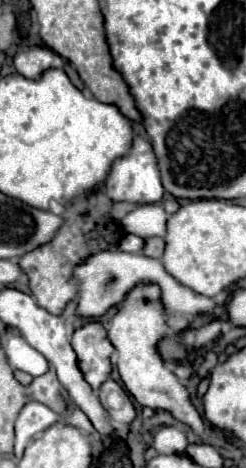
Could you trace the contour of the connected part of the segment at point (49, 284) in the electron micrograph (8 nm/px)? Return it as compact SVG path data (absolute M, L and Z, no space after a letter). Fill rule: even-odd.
M95 190L93 194L83 196L79 198L79 202L73 202L73 204L77 206L71 206L69 212L63 216L65 222L59 228L57 236L49 244L35 248L33 252L27 252L25 256L17 260L21 270L29 276L31 294L35 296L37 304L41 304L51 314L61 314L65 304L75 298L75 292L77 292L77 282L73 276L75 266L95 252L113 250L119 244L119 240L127 234L121 222L115 222L109 216L113 200L109 200L103 190ZM85 244L87 244L87 252L85 252Z

